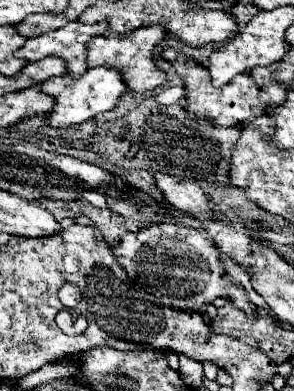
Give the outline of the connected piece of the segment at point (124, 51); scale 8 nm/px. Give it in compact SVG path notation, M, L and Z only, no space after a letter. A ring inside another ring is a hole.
M159 26L139 28L139 30L133 30L123 36L107 30L103 36L97 36L91 40L91 44L87 44L87 68L95 68L95 66L115 68L117 72L121 72L123 82L129 90L139 92L139 94L151 92L151 90L163 86L165 78L167 78L165 72L157 70L155 62L153 62L153 48L161 40L165 40L165 32ZM127 68L131 68L131 70L127 70Z

